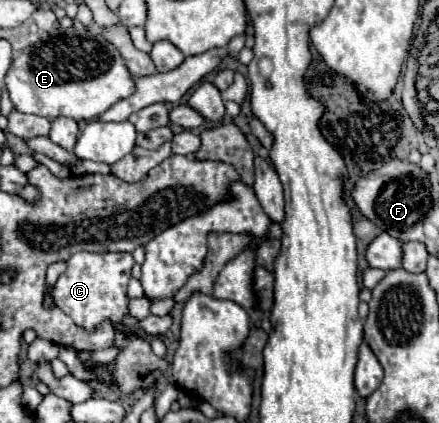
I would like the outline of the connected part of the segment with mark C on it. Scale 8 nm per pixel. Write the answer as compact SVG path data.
M125 252L75 253L67 262L67 272L63 272L53 286L53 300L65 314L87 330L97 328L105 318L111 318L115 328L119 328L121 318L127 314L127 282L133 264L133 256Z

